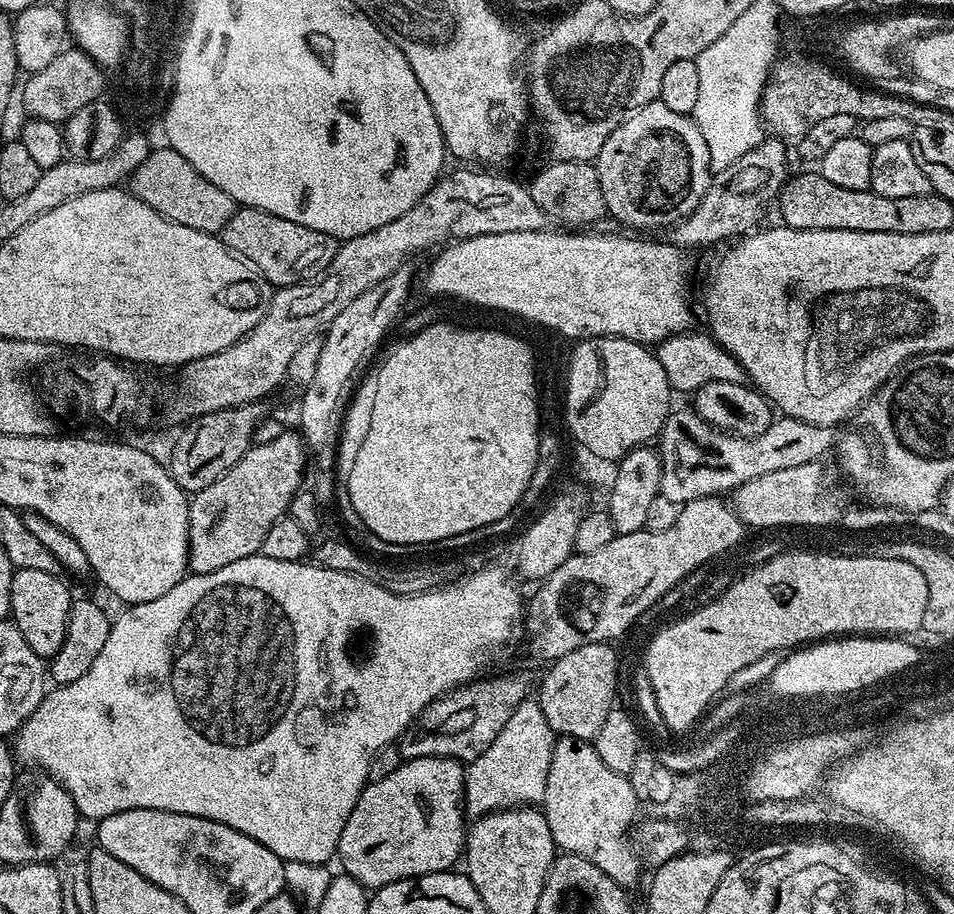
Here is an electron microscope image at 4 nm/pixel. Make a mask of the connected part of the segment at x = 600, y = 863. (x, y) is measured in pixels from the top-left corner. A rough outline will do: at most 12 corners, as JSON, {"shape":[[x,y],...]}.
{"shape":[[557,739],[542,811],[561,853],[625,890],[631,779],[595,743]]}

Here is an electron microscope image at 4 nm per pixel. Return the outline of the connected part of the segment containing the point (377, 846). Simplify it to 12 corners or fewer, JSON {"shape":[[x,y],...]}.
{"shape":[[461,761],[367,783],[338,861],[375,890],[466,847]]}

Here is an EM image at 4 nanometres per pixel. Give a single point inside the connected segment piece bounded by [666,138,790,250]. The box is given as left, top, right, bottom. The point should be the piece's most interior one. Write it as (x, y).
(736, 195)

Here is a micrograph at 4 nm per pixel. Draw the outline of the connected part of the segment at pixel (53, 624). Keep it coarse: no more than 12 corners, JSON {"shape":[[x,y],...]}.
{"shape":[[17,568],[10,620],[41,658],[58,654],[74,596],[60,576]]}

